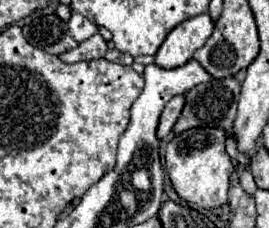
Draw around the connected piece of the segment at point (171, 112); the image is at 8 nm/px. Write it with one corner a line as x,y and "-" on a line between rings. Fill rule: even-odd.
176,95
176,97
172,97
172,99
166,103
166,107
164,107
164,111
162,111
162,117
160,117
160,127
158,127
158,137
160,137
160,139
166,137
166,135
172,131
174,123
176,123
178,117
180,117
180,111
182,111
184,103
186,103
186,97
184,97
184,95

